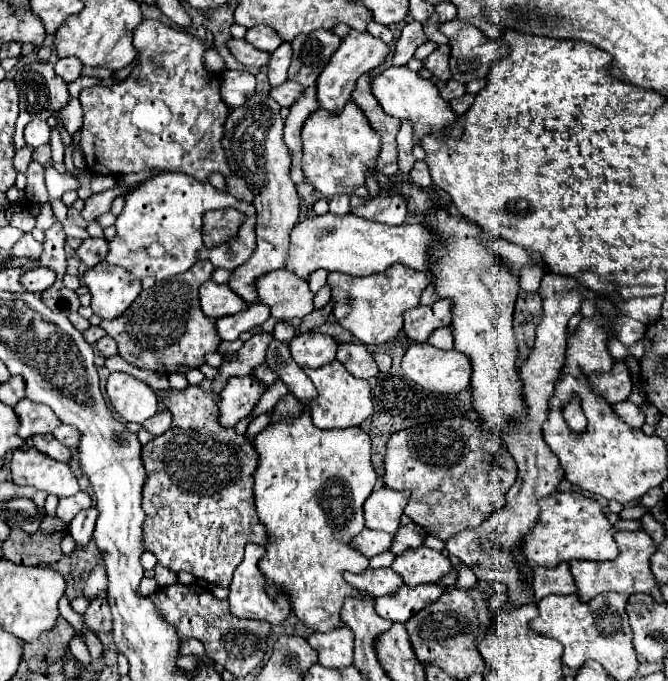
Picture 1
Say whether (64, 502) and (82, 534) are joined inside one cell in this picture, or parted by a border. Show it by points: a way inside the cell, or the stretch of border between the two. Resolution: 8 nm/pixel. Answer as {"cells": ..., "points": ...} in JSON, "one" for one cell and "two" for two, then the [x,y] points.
{"cells":"two","points":[[68,524],[73,520],[73,517],[77,516],[77,513],[79,511],[82,511],[83,509],[92,506]]}

